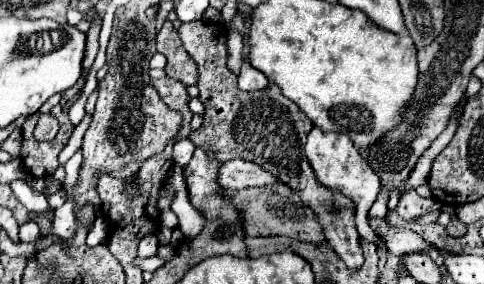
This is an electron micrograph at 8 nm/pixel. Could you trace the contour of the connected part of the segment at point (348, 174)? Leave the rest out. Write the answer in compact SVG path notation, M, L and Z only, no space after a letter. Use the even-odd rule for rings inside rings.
M312 128L310 134L308 134L308 142L306 142L306 158L308 162L312 164L312 170L314 170L314 176L316 176L316 182L330 188L332 192L338 192L346 198L350 198L354 202L354 210L356 210L356 226L358 226L358 232L370 240L370 242L376 242L378 246L382 246L382 242L378 242L374 238L374 234L370 232L368 228L368 222L366 222L366 214L370 210L370 206L374 204L378 192L380 192L380 177L362 160L360 152L354 148L350 150L352 146L352 140L348 140L348 136L344 134L338 134L338 132L324 132L320 128Z

